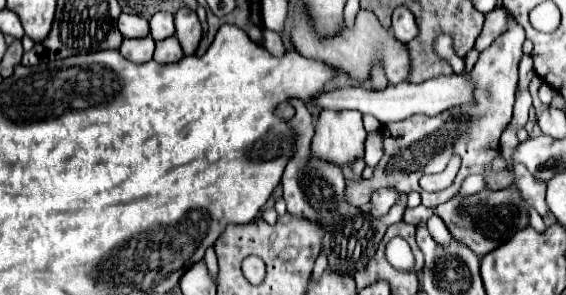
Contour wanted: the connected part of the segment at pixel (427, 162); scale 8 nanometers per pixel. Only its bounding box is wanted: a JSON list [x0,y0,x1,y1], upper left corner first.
[346,16,524,208]

